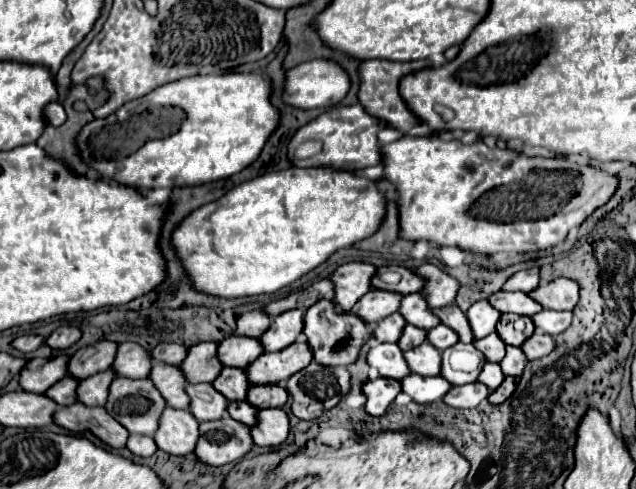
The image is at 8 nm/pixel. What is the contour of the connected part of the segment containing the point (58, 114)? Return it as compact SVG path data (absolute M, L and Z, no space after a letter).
M59 101L47 105L47 123L55 125L55 127L59 127L61 123L65 123L65 111L63 111L63 107L61 107Z

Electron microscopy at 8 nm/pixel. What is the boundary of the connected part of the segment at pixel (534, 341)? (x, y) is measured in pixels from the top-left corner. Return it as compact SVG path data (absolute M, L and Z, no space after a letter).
M533 333L525 343L523 343L523 353L527 355L527 359L539 359L545 357L547 353L551 353L555 347L555 341L551 335L545 333Z

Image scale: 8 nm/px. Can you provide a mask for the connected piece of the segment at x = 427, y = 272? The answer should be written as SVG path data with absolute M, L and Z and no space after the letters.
M423 263L415 269L419 277L423 277L423 297L427 297L427 305L431 307L445 307L451 305L455 299L455 293L459 289L459 283L443 273L433 263Z

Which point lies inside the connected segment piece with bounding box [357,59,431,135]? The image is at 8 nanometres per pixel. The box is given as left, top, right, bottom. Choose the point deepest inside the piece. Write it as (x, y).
(378, 92)

